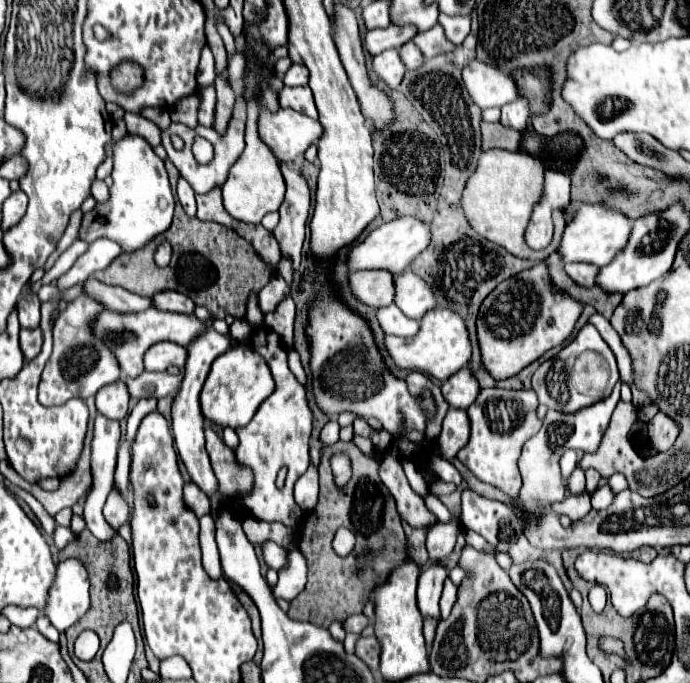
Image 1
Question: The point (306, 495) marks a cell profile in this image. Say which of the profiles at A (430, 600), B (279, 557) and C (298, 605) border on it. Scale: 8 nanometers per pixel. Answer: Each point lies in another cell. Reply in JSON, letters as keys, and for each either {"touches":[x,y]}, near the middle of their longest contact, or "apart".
{"A":"apart","B":"apart","C":{"touches":[316,502]}}

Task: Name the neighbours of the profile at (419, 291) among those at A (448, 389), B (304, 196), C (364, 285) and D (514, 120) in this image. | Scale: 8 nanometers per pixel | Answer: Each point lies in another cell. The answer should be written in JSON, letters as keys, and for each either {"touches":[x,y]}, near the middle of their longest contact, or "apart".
{"A":"apart","B":"apart","C":{"touches":[395,287]},"D":"apart"}

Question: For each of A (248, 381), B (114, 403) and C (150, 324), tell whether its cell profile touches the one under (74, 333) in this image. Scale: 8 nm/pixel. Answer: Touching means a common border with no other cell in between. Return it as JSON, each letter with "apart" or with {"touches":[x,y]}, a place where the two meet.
{"A":"apart","B":{"touches":[107,385]},"C":{"touches":[106,344]}}

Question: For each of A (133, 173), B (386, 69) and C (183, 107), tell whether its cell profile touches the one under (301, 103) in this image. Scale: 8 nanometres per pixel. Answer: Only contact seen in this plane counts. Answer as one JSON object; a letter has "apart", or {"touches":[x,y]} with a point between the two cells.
{"A":"apart","B":"apart","C":"apart"}

